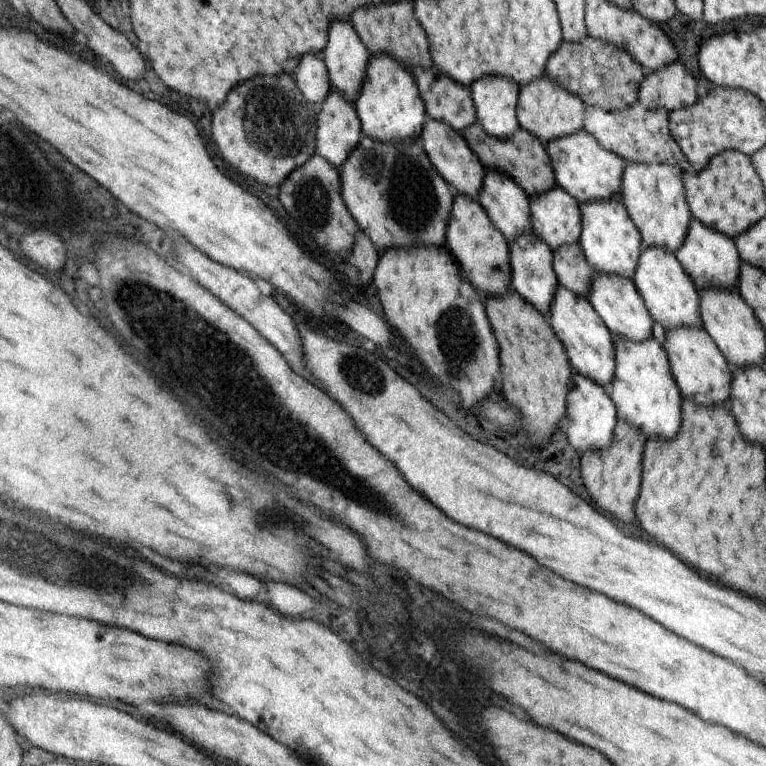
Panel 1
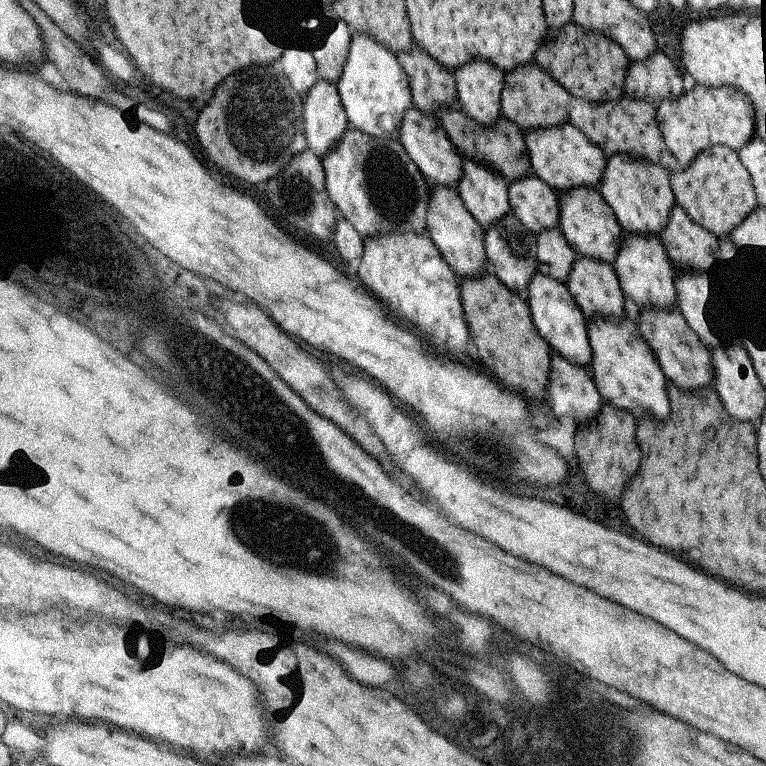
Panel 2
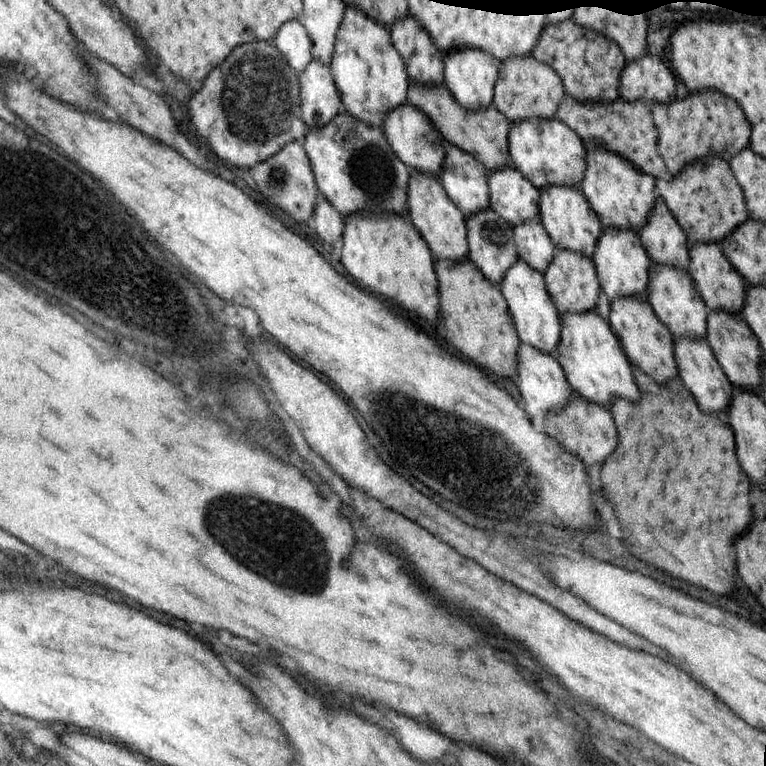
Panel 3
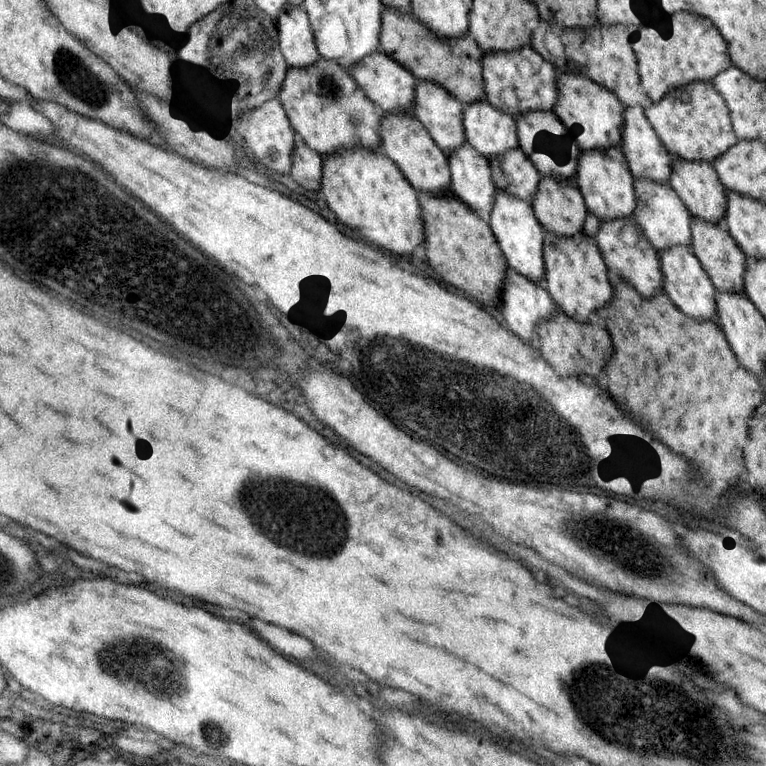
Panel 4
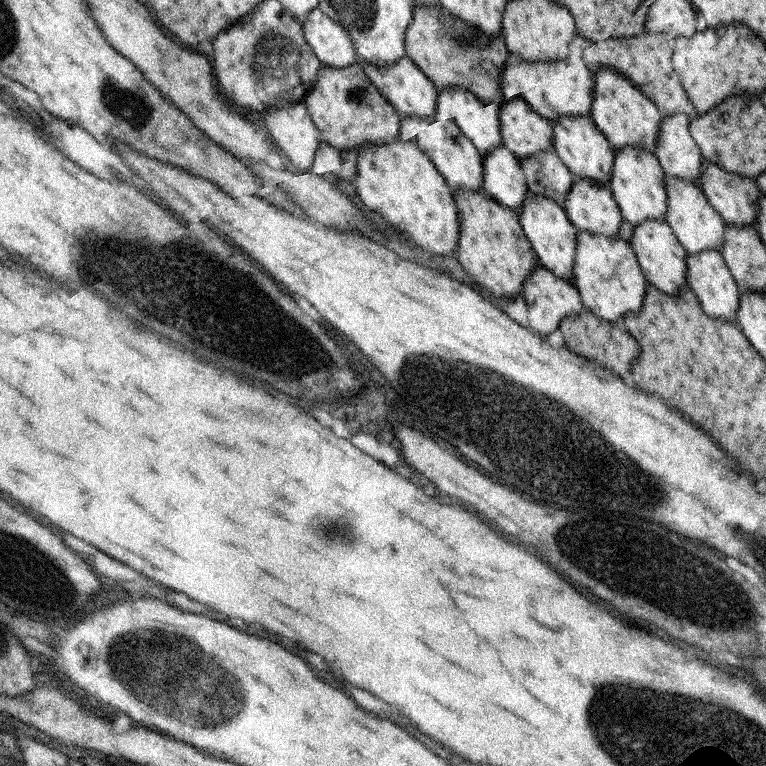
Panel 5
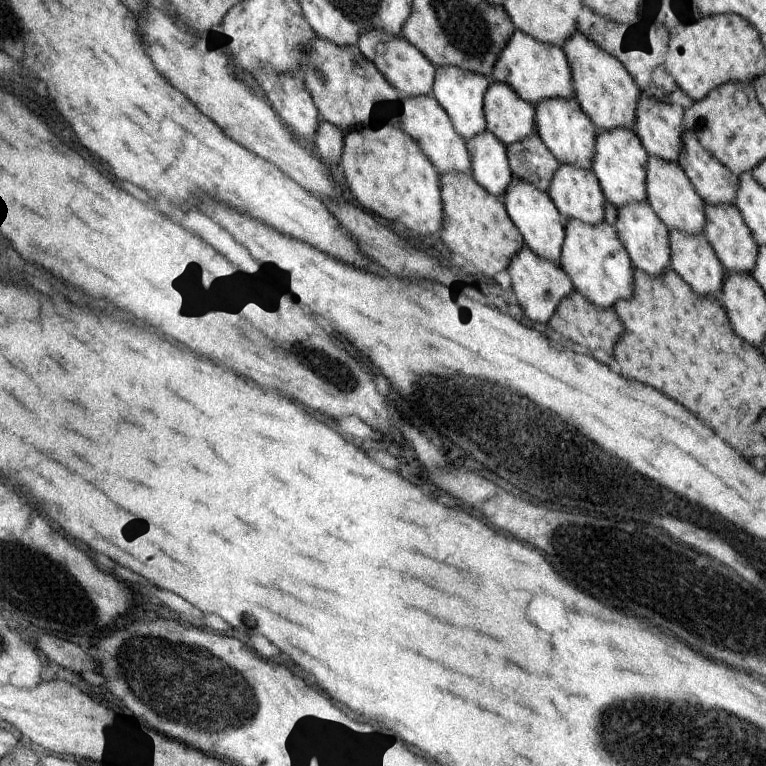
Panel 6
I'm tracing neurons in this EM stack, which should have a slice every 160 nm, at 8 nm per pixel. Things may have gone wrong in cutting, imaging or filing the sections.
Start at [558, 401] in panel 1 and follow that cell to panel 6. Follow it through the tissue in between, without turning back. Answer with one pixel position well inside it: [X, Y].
[477, 225]

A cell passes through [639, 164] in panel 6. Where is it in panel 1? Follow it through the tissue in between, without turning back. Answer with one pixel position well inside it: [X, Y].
[673, 299]

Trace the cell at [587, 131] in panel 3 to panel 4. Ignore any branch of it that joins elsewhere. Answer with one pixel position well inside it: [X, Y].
[603, 54]

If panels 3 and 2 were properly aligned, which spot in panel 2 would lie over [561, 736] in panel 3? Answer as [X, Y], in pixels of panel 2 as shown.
[601, 720]

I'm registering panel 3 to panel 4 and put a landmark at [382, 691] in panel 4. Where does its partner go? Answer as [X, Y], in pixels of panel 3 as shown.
[352, 728]

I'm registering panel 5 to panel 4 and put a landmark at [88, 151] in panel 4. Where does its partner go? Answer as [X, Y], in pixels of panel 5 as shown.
[118, 165]

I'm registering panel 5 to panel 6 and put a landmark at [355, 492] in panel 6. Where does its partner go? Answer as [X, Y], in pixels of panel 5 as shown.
[362, 488]

